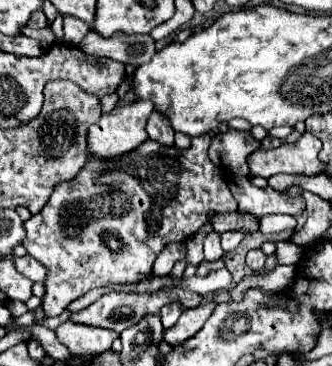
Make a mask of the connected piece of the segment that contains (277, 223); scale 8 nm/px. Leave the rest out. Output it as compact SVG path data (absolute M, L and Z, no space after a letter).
M267 215L267 217L261 217L259 223L261 223L259 229L263 233L279 233L285 229L293 231L297 227L297 219L291 215Z

